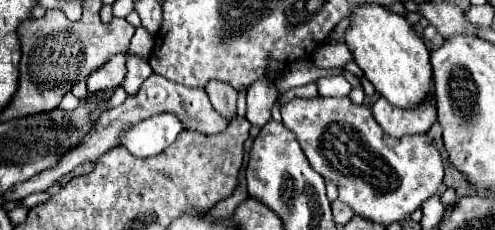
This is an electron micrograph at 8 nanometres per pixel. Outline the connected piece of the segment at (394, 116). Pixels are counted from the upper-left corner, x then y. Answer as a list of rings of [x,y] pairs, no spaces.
[[[380,97],[372,105],[372,115],[378,121],[378,125],[384,129],[384,133],[394,139],[400,139],[404,135],[426,133],[436,123],[434,99],[428,99],[418,111],[404,111],[388,105],[388,101]]]

